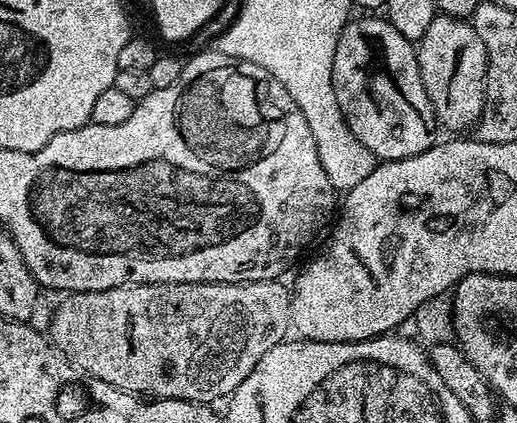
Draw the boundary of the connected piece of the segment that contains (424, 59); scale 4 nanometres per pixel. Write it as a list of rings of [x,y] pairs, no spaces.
[[[438,16],[427,26],[427,34],[416,41],[419,74],[433,103],[438,121],[450,128],[450,133],[461,134],[464,128],[472,129],[483,110],[485,101],[485,75],[489,59],[483,38],[473,29],[468,19],[455,16]]]

